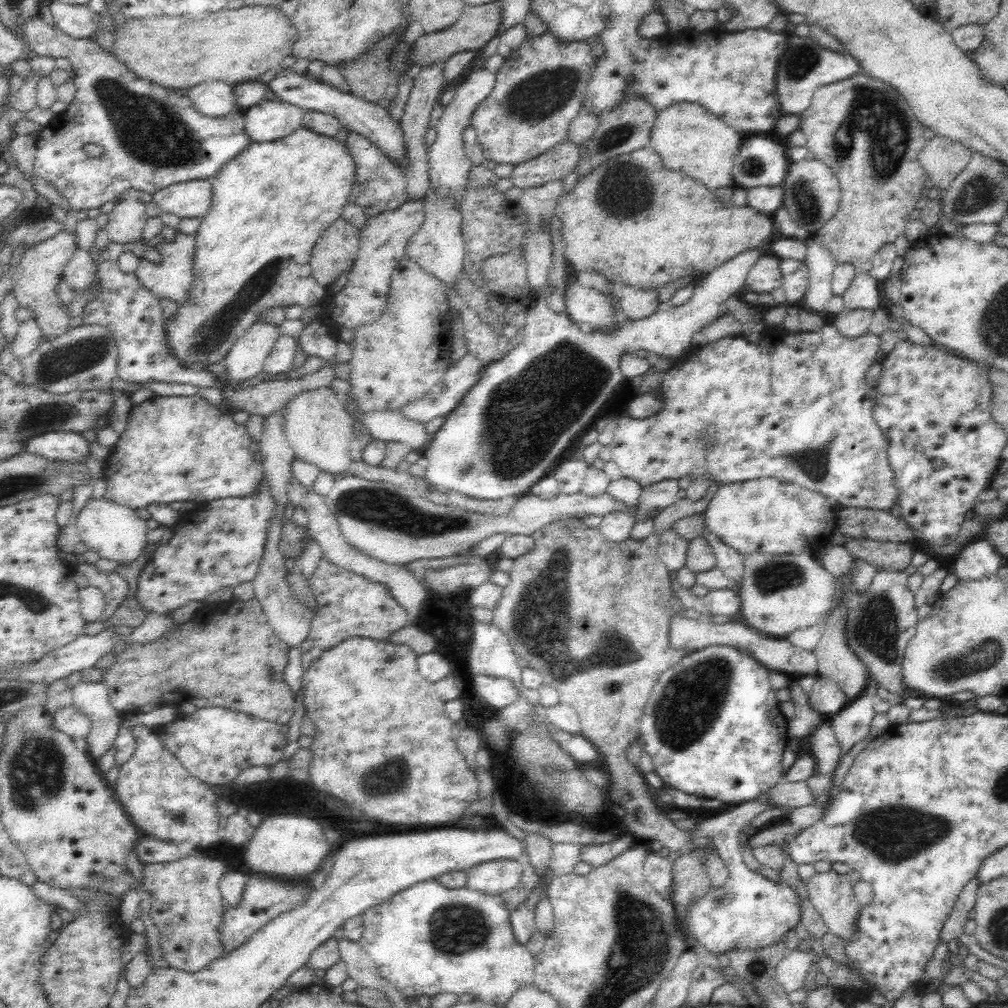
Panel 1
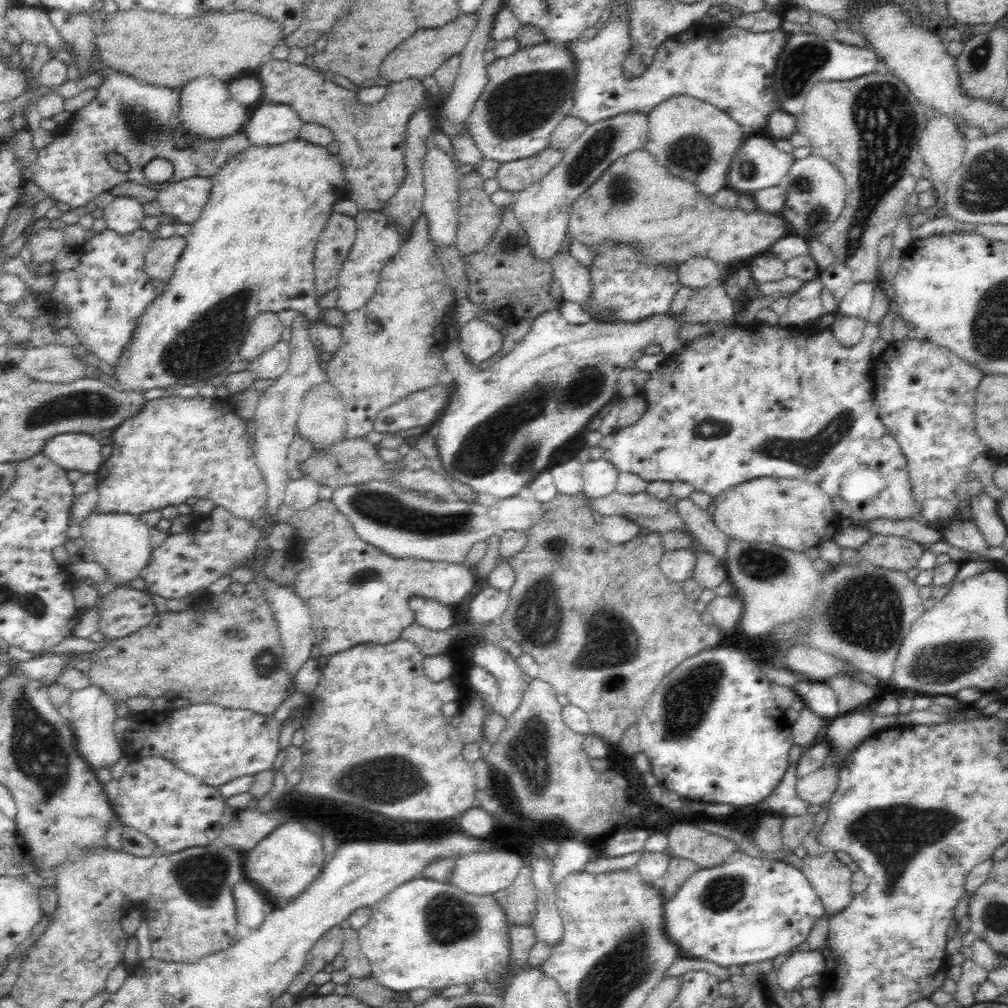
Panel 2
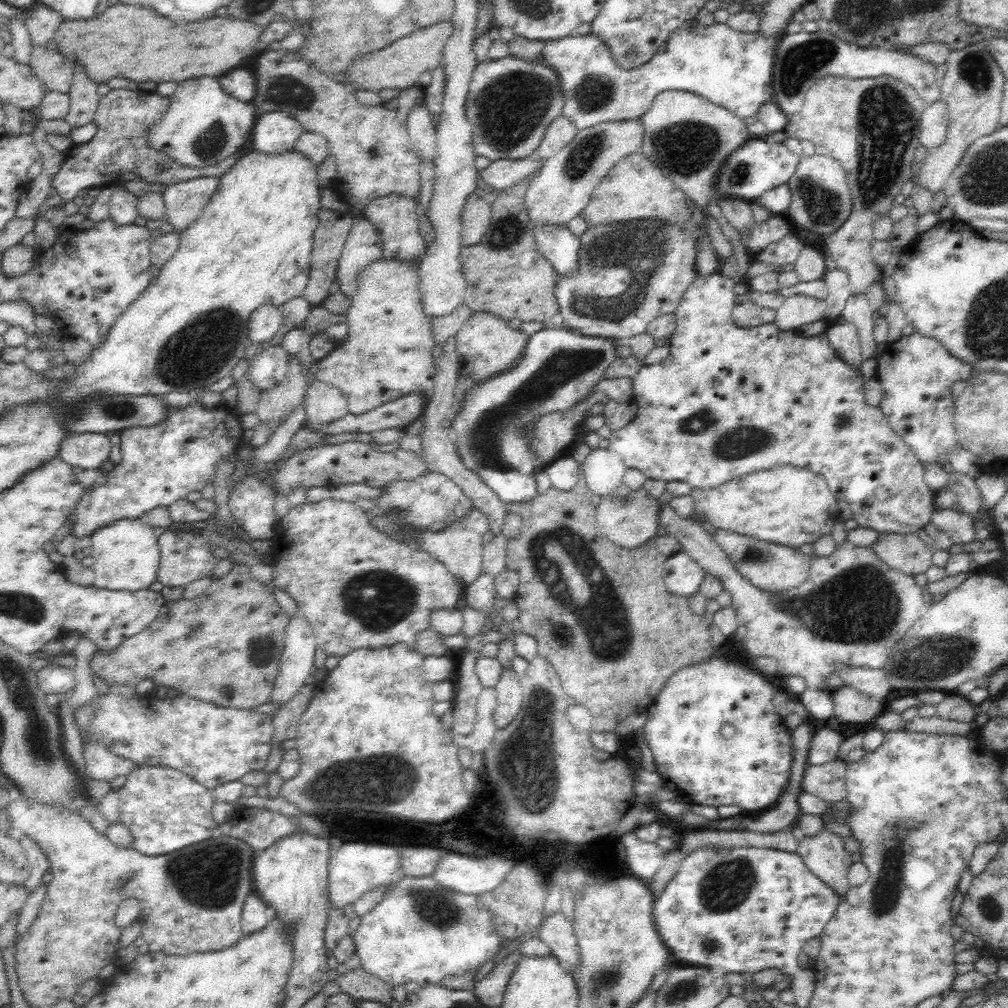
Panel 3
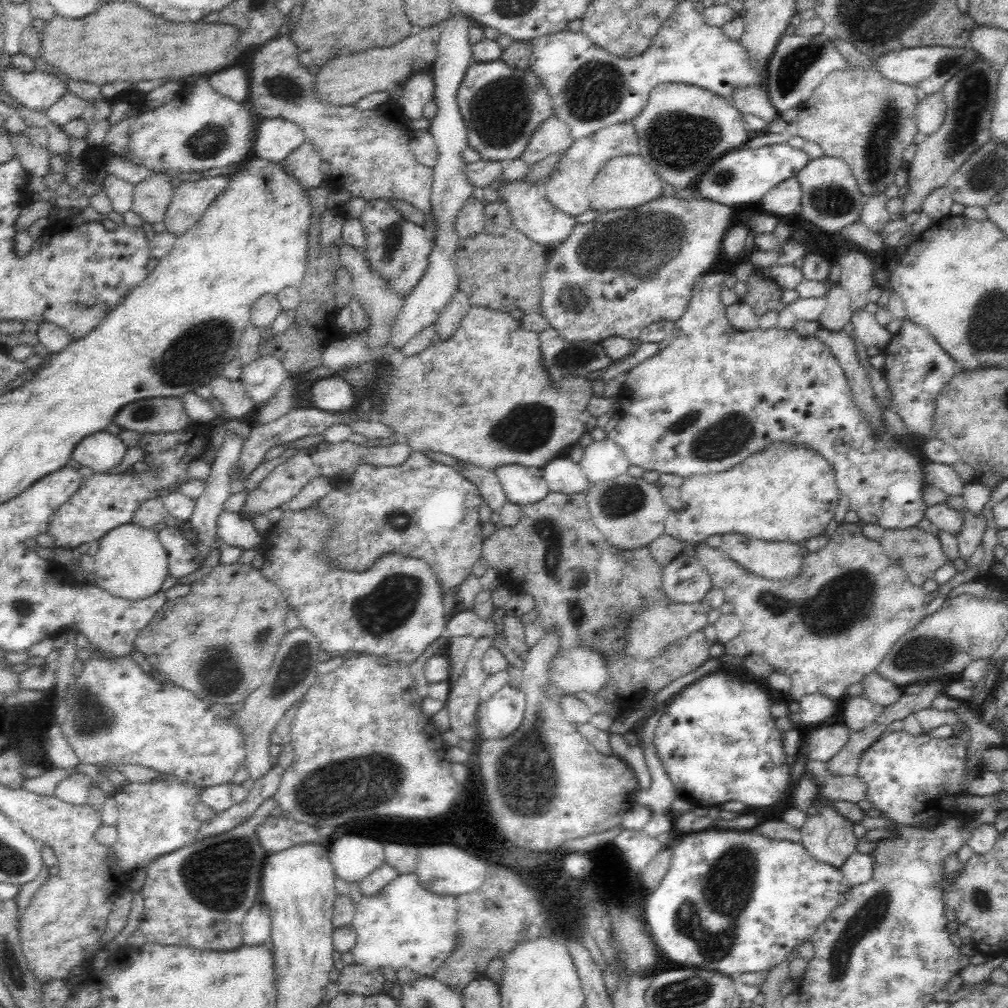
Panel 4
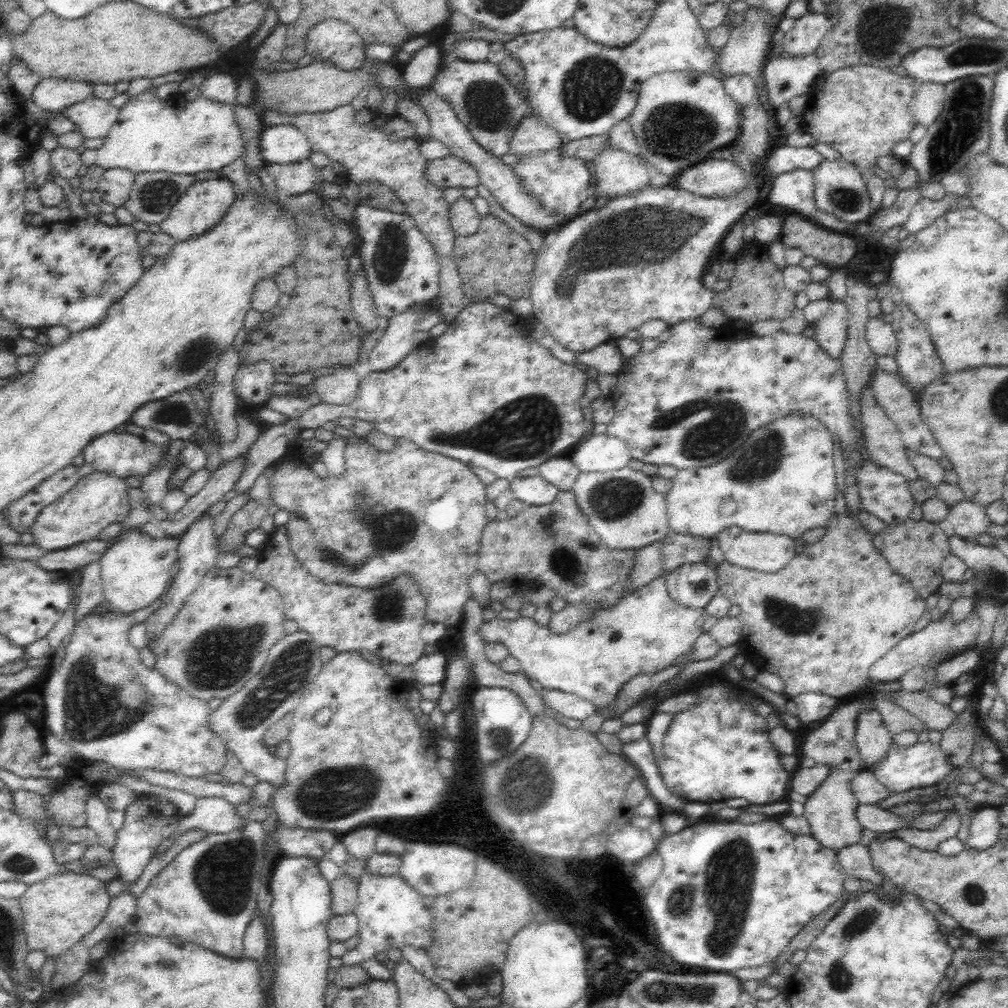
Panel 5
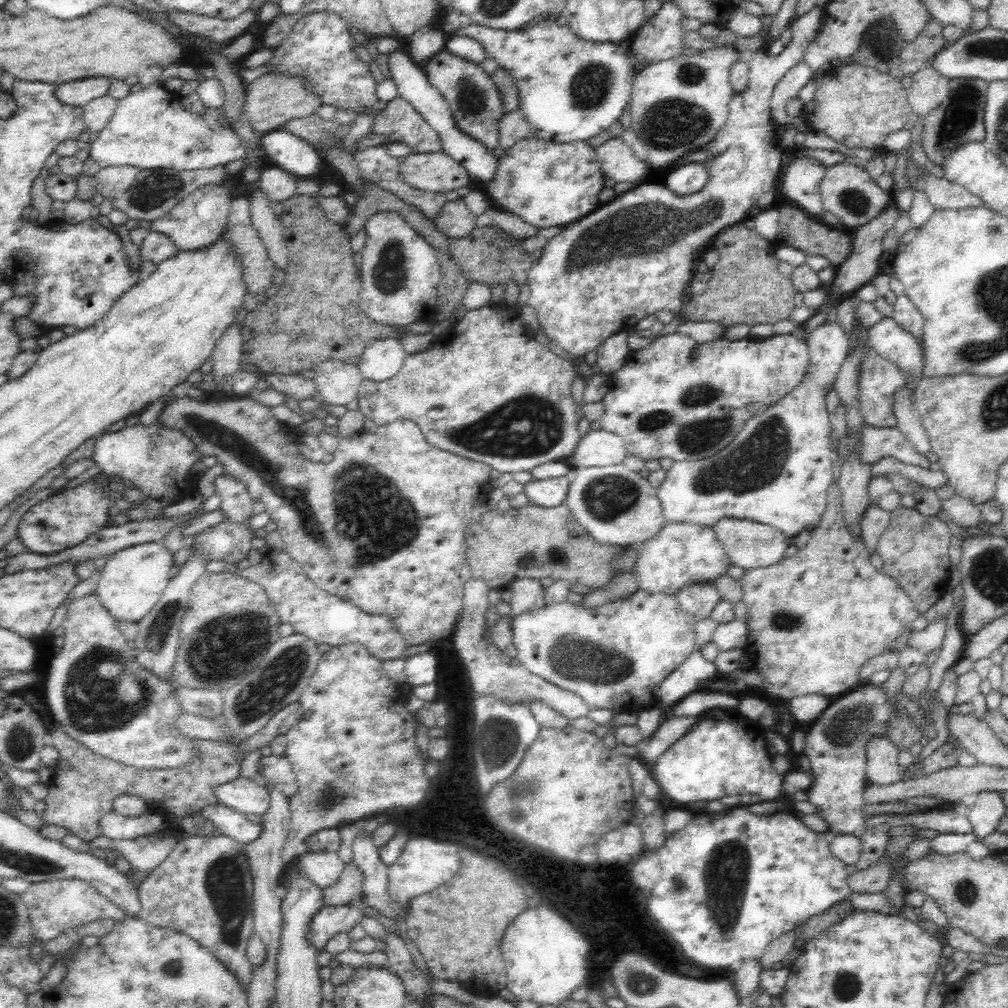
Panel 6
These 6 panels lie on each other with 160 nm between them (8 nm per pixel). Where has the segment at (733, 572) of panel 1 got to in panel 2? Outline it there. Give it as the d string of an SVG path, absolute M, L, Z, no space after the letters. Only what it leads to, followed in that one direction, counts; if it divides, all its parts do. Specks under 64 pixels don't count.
M689 498L680 499L676 508L688 532L716 561L724 564L728 560L729 539L715 526L713 516L698 508Z

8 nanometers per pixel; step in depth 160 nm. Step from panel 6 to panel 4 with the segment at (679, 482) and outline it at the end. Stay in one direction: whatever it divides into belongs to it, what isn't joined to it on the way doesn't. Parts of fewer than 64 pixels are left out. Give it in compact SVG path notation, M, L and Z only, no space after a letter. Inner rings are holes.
M826 280L826 306L818 320L819 328L826 328L832 332L843 330L842 327L850 321L852 310L849 292L840 285L840 282ZM786 443L767 446L765 451L749 456L744 463L729 471L686 478L679 490L684 508L671 510L665 521L664 533L688 545L703 542L712 534L728 533L740 533L764 541L806 541L826 531L833 522L840 498L834 469L826 458L808 447L790 447Z

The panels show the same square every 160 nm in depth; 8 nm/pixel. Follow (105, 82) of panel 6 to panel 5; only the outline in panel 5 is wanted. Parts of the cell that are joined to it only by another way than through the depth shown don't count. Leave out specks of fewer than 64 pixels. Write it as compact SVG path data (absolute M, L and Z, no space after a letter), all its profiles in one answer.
M53 77L40 78L30 97L38 109L58 113L66 106L72 106L80 100L93 96L94 89L92 83Z

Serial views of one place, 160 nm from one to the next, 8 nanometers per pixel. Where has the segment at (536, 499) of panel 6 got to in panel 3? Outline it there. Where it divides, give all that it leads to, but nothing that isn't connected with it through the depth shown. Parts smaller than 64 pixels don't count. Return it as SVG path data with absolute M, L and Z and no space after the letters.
M543 326L529 336L524 352L506 368L490 378L484 378L464 395L460 408L452 412L450 428L454 432L456 453L462 459L464 467L476 473L485 484L498 496L502 503L515 507L529 502L537 496L534 475L543 470L545 462L534 454L529 434L535 429L535 422L542 415L563 413L576 403L587 399L594 387L604 380L606 369L617 358L616 338L586 336L579 331L560 327Z

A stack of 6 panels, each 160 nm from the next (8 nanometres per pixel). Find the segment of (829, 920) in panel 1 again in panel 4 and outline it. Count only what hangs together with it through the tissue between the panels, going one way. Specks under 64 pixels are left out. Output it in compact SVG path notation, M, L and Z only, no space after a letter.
M818 805L818 813L810 815L801 828L802 846L818 862L838 869L856 851L857 837L852 833L853 821L828 805Z

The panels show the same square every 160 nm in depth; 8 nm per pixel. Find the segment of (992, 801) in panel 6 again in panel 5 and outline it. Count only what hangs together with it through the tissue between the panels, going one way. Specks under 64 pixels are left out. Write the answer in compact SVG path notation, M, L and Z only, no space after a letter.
M982 806L975 811L969 825L967 848L986 850L999 840L999 830L1003 826L998 821L1000 809L992 806Z

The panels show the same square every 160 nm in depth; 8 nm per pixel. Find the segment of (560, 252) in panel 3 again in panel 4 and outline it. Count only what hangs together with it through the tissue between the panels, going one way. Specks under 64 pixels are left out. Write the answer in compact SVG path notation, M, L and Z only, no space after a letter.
M509 181L499 190L499 198L503 198L507 204L510 216L518 231L523 232L530 240L541 244L546 250L559 247L564 240L570 236L572 229L577 225L575 216L568 216L566 213L559 211L554 207L542 193L539 185L530 185L526 181Z

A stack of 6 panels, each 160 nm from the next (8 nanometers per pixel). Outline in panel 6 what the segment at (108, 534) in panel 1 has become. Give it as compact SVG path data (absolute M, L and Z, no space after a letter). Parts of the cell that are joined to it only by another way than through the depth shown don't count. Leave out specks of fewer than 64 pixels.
M157 541L136 544L112 554L100 571L100 579L94 591L104 608L118 621L138 623L160 600L170 582L173 554Z

